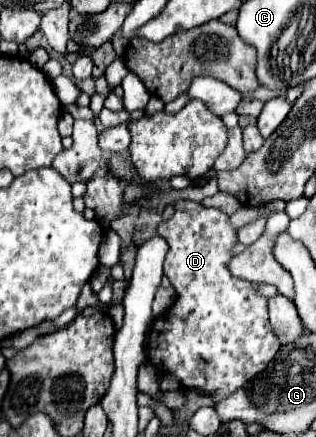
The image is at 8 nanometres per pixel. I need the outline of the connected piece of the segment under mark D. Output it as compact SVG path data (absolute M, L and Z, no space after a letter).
M178 201L174 215L168 221L162 221L156 231L170 247L164 261L164 275L176 289L176 301L166 315L154 321L148 337L148 357L158 369L174 373L184 387L210 395L214 401L218 401L266 369L280 349L280 343L268 323L268 297L258 291L258 283L242 281L230 275L230 249L238 237L230 227L226 213L206 209L196 201Z

